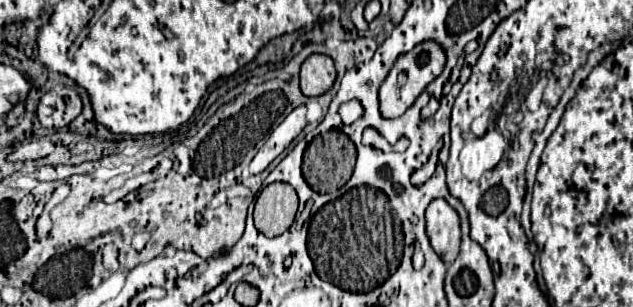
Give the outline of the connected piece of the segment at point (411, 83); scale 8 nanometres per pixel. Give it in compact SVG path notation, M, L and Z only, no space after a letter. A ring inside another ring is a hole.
M425 40L425 42L417 44L411 52L401 54L397 58L395 66L391 68L391 72L387 74L385 82L381 84L381 90L379 90L381 114L385 118L397 118L397 116L401 116L415 102L415 98L425 90L425 86L429 82L433 82L443 72L443 66L445 66L445 52L433 40Z

